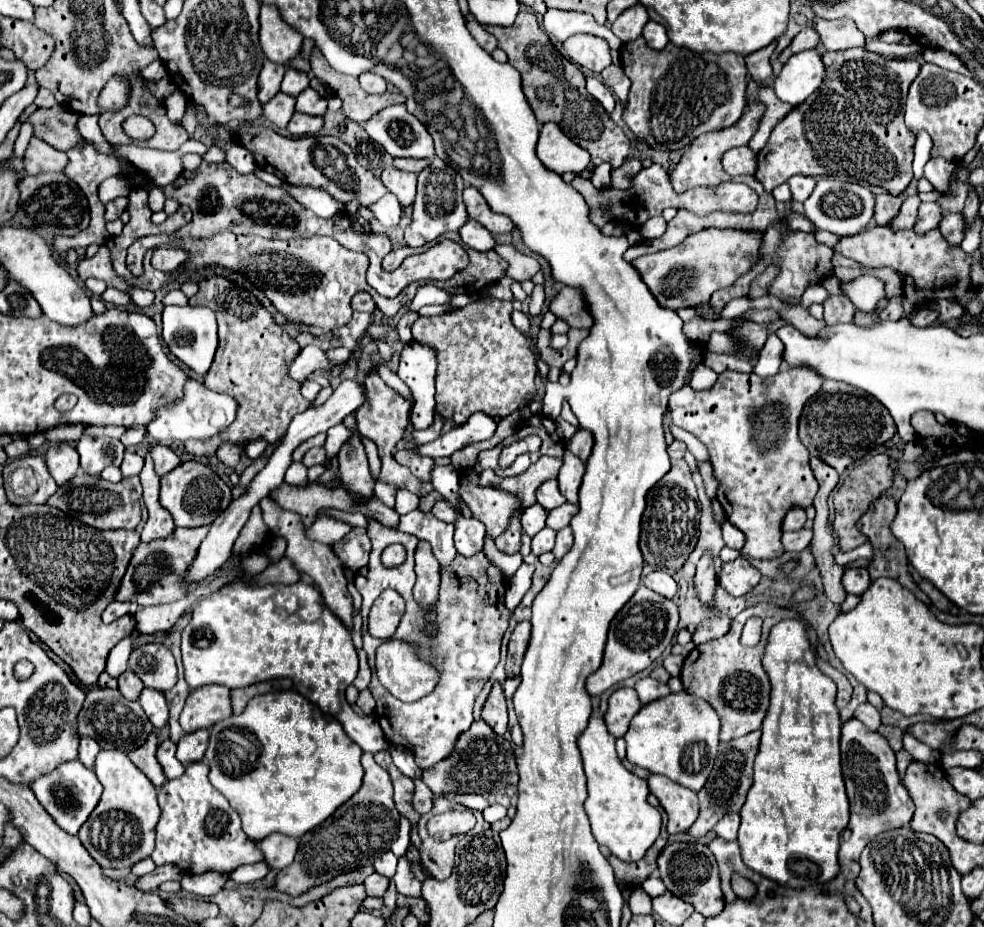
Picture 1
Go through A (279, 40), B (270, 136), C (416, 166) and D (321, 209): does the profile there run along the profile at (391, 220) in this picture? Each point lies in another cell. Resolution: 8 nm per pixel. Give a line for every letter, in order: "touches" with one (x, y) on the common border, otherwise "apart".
A: apart
B: touches (378, 200)
C: apart
D: apart

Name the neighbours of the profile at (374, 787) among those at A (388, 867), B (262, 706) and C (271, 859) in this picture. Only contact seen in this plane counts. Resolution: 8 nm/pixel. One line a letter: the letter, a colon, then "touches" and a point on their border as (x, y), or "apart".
A: touches (380, 856)
B: touches (344, 802)
C: touches (293, 857)

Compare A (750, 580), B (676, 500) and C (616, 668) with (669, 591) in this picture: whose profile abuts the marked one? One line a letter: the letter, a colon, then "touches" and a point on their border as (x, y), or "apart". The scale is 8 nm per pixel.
A: apart
B: touches (662, 568)
C: touches (656, 592)

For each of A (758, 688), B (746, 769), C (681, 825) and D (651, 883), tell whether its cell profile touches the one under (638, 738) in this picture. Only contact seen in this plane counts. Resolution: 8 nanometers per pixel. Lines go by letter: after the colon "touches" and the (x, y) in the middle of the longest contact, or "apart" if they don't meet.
A: touches (711, 706)
B: touches (711, 769)
C: touches (675, 781)
D: apart

